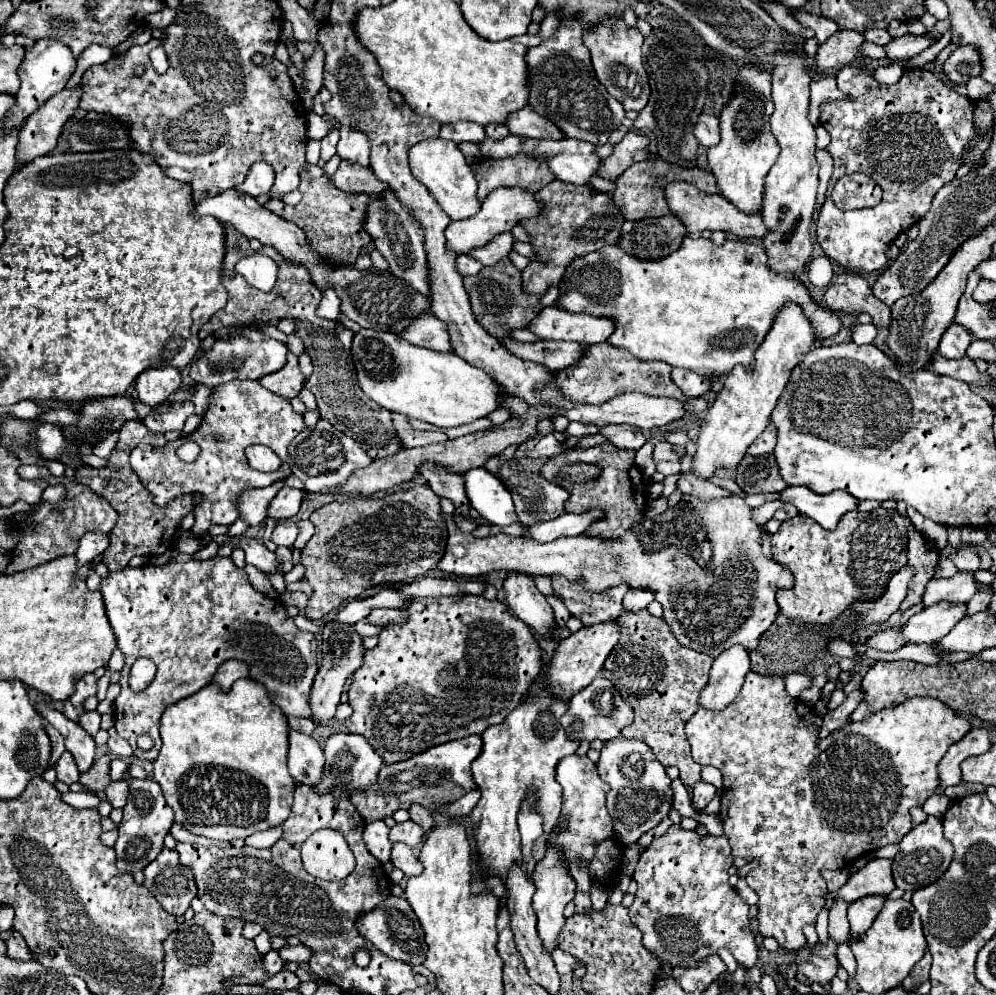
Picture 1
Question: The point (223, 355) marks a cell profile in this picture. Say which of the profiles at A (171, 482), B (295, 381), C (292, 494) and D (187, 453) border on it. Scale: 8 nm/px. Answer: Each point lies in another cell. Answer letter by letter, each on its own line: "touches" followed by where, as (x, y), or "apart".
A: touches (236, 380)
B: touches (278, 370)
C: apart
D: apart

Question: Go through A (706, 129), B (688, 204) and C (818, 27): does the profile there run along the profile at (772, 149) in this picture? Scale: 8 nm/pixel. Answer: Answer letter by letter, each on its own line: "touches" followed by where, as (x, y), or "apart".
A: touches (719, 134)
B: touches (736, 207)
C: apart

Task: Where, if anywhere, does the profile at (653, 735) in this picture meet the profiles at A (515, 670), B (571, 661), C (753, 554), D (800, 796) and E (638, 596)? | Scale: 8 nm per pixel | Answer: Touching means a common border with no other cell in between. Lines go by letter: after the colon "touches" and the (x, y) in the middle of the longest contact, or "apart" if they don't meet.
A: apart
B: touches (614, 646)
C: touches (682, 644)
D: touches (688, 740)
E: touches (635, 611)

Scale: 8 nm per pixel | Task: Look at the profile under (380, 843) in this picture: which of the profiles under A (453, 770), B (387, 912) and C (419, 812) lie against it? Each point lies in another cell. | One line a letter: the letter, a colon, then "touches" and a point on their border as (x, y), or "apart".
A: touches (374, 820)
B: apart
C: apart

